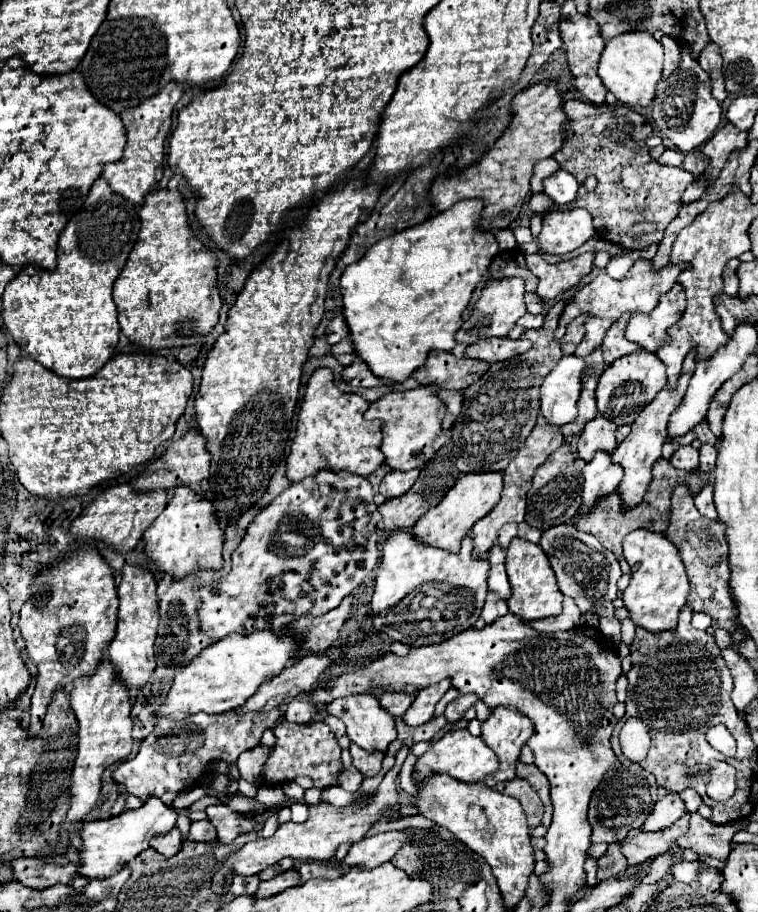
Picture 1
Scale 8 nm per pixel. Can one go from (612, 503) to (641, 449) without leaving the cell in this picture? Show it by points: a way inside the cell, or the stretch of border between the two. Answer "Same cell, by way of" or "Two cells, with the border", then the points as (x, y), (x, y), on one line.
Two cells, with the border (618, 487), (623, 495), (623, 502), (626, 504), (626, 507), (633, 507), (639, 504), (649, 487), (652, 478), (652, 467), (661, 457)

